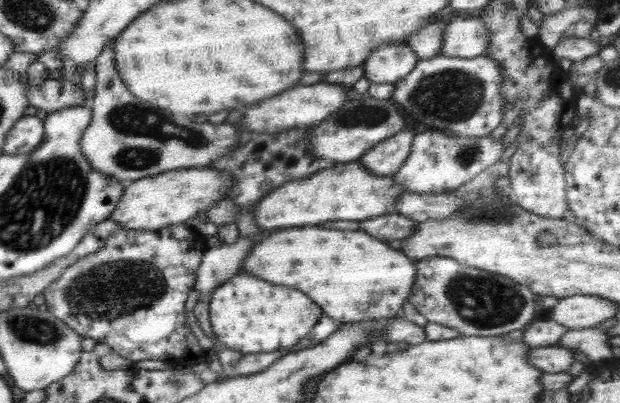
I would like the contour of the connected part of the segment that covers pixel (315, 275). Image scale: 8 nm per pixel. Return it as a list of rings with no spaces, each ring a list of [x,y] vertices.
[[[317,225],[289,227],[269,235],[255,244],[243,258],[239,271],[247,271],[270,284],[293,286],[305,292],[313,303],[321,306],[325,316],[338,323],[367,322],[378,319],[393,319],[402,315],[403,304],[408,302],[412,286],[417,279],[416,263],[399,249],[389,247],[388,242],[373,238],[365,231],[331,230]]]

